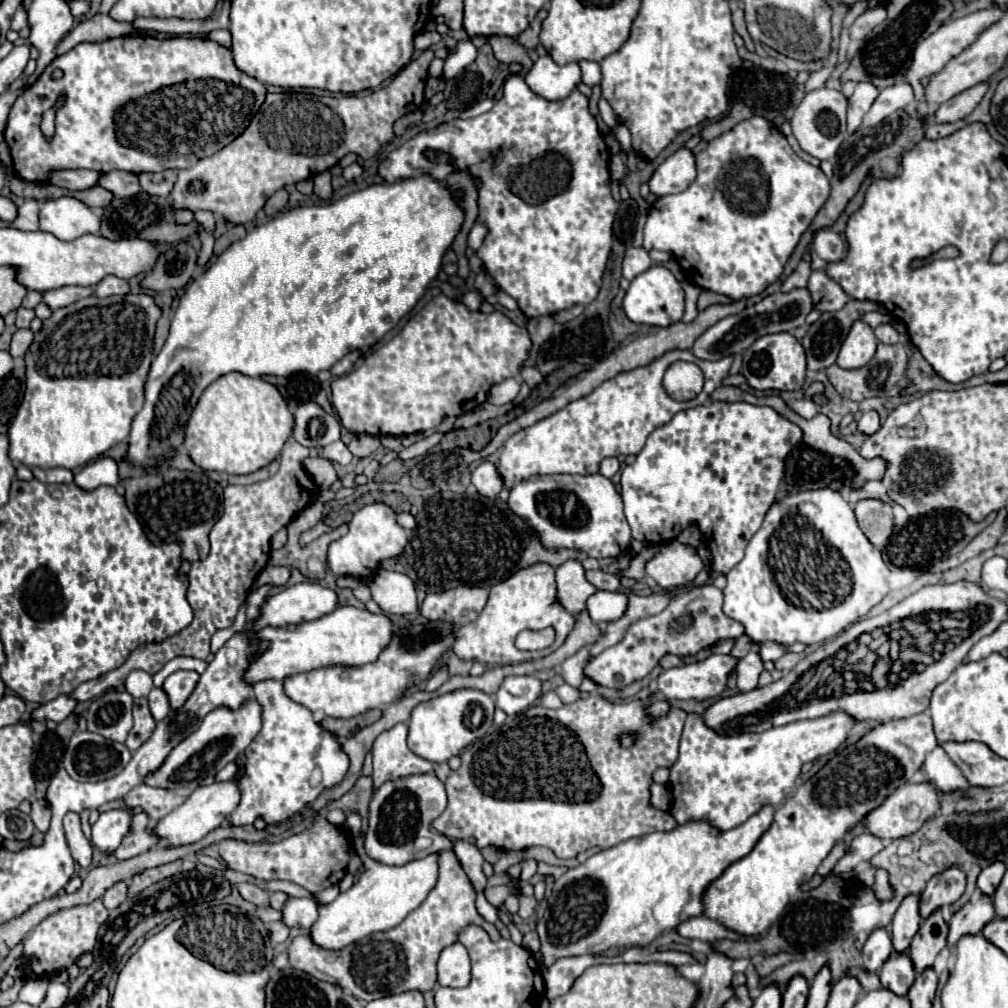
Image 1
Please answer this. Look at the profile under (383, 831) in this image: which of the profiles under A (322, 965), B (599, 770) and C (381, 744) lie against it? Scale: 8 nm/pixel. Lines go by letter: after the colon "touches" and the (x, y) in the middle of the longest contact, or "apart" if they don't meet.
A: touches (460, 866)
B: touches (440, 814)
C: touches (402, 776)

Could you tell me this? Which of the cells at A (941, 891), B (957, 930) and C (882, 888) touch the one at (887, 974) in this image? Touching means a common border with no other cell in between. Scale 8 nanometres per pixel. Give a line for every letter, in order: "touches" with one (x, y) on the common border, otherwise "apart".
A: apart
B: apart
C: apart

